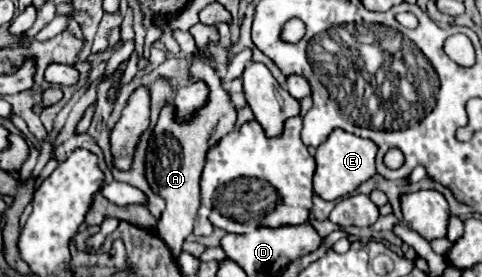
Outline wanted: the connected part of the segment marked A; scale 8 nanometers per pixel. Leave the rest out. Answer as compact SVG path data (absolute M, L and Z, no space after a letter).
M198 23L198 25L190 27L190 33L192 33L192 37L196 41L196 47L198 47L198 51L192 55L190 67L188 67L190 83L202 81L202 83L208 85L208 91L210 91L208 93L208 103L204 107L200 107L200 111L196 111L196 115L192 115L192 119L188 119L188 123L178 123L176 121L172 101L168 101L164 105L164 109L160 111L160 123L154 127L154 143L156 143L154 147L156 147L156 153L164 153L164 151L160 151L162 147L158 147L158 139L160 139L160 143L170 145L170 147L166 147L166 151L178 151L180 157L178 159L174 159L174 157L164 159L164 155L162 157L156 155L154 171L150 167L150 173L148 173L150 189L166 201L166 209L164 209L160 221L158 221L158 235L168 245L168 249L172 251L174 257L180 255L184 239L192 233L194 219L196 219L198 209L200 209L200 185L198 185L198 181L200 181L200 175L202 175L202 169L204 169L206 151L210 147L210 135L216 129L220 117L226 115L228 111L232 111L230 95L224 91L216 69L208 63L208 43L218 43L220 41L218 29L214 25Z

